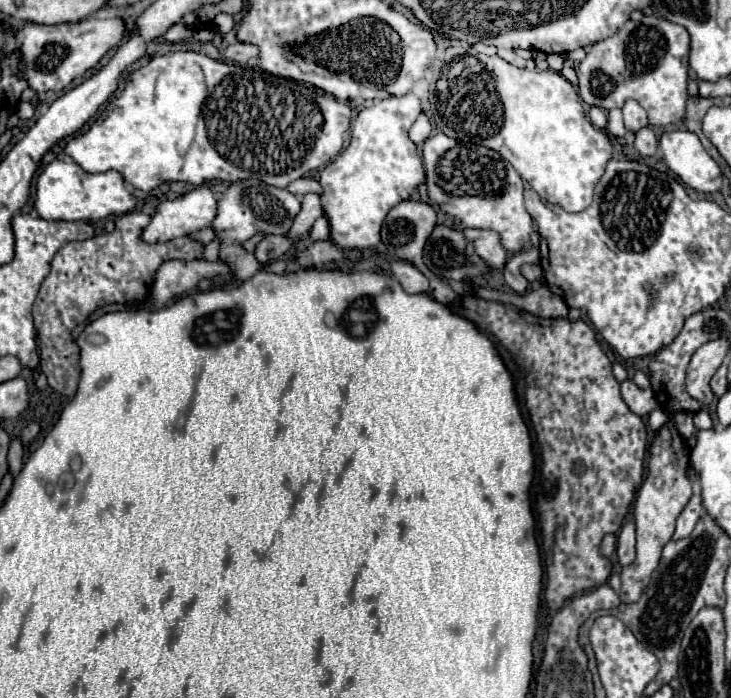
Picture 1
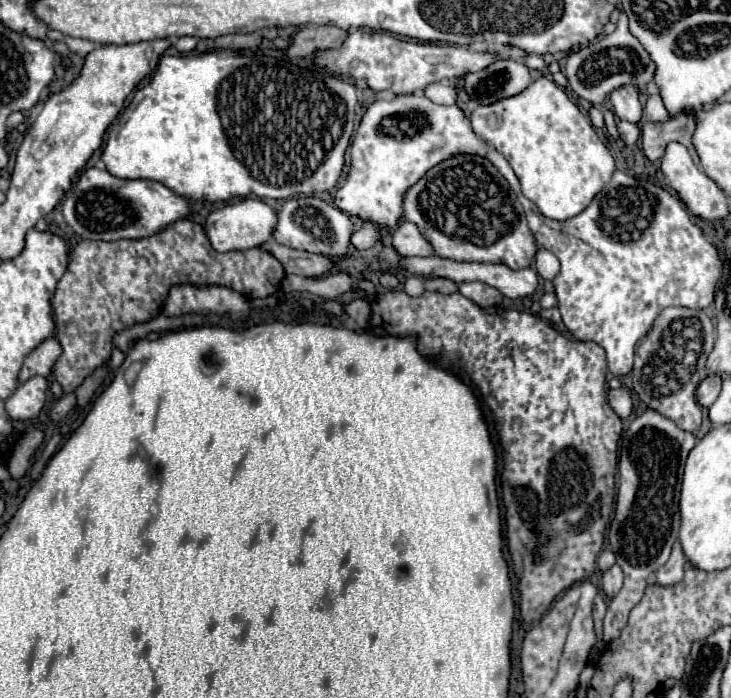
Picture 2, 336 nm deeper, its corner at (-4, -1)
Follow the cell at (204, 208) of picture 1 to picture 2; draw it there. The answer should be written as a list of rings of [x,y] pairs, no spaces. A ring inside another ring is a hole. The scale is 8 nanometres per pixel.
[[[249,197],[249,199],[241,199],[237,203],[229,203],[221,209],[215,209],[213,213],[209,213],[209,217],[205,221],[205,233],[215,251],[225,253],[225,251],[233,251],[233,249],[251,249],[251,247],[259,247],[261,243],[271,239],[275,221],[277,221],[277,215],[267,203],[263,203],[257,197]]]

